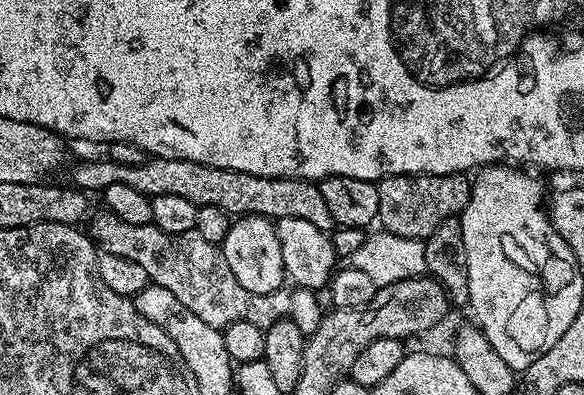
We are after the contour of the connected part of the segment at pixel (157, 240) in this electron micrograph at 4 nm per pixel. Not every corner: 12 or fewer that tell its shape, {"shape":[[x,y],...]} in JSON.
{"shape":[[100,210],[90,235],[130,258],[202,322],[318,330],[310,288],[254,294],[195,230],[122,222]]}

